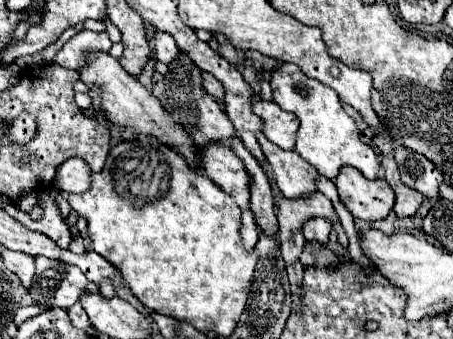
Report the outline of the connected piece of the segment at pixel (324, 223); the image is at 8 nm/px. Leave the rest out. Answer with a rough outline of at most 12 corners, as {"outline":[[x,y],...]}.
{"outline":[[310,218],[302,228],[306,240],[328,242],[332,224]]}

